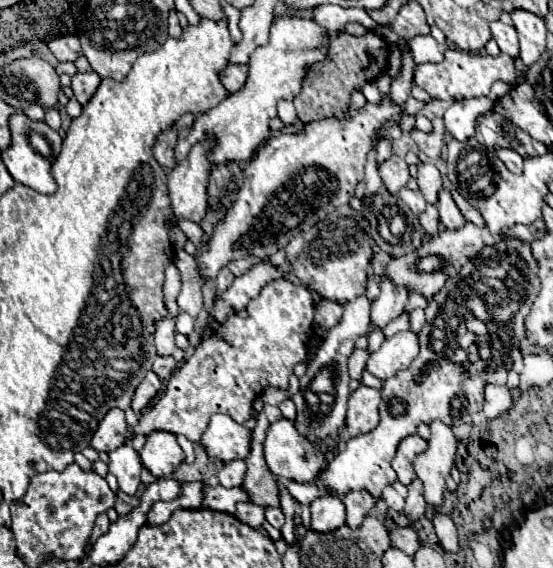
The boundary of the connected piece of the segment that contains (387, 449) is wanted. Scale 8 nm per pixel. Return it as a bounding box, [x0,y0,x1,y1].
[320,295,506,497]

